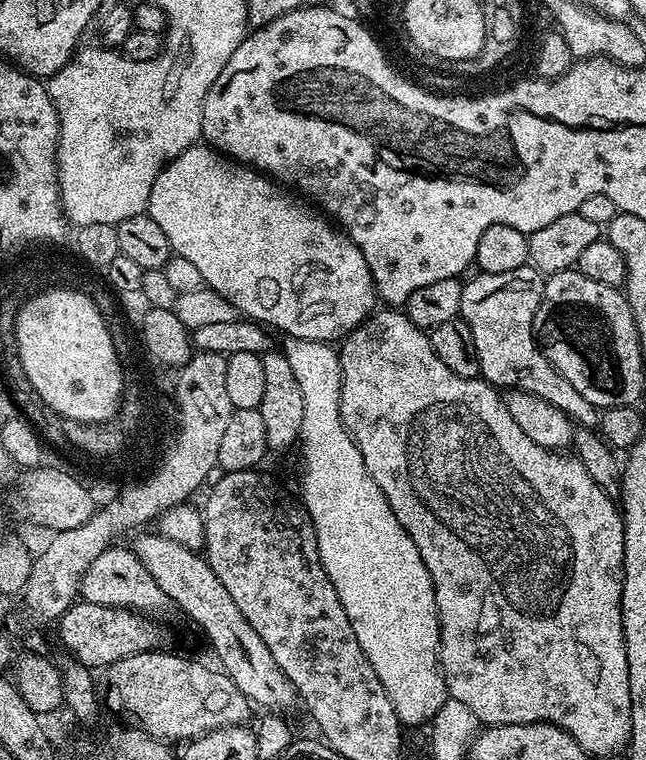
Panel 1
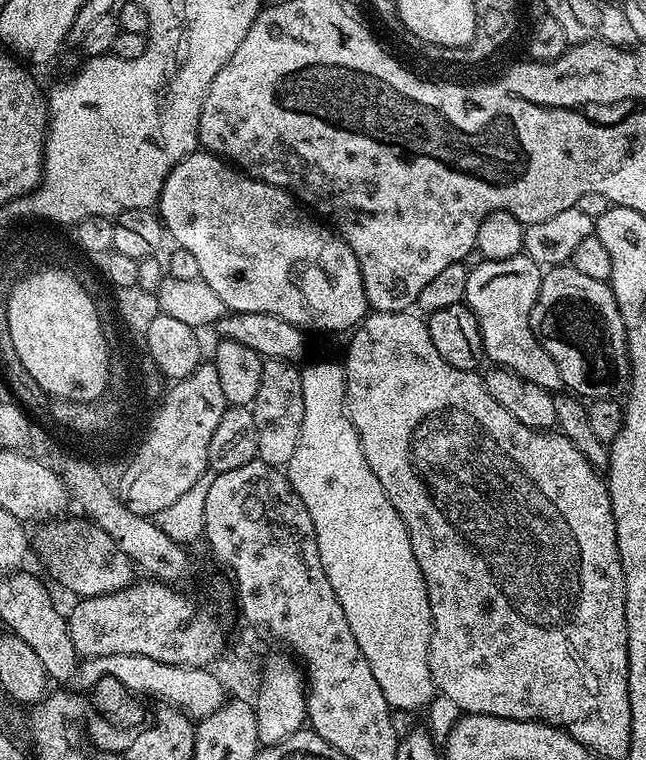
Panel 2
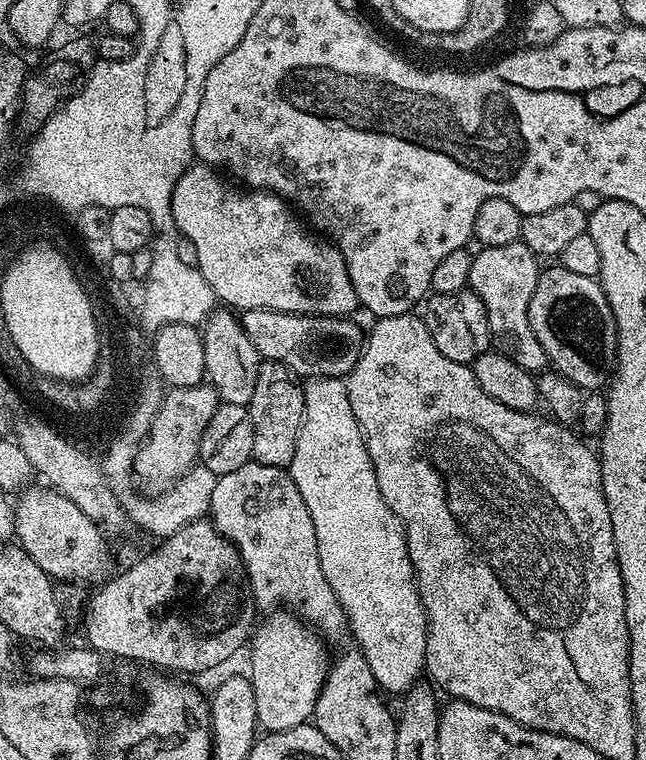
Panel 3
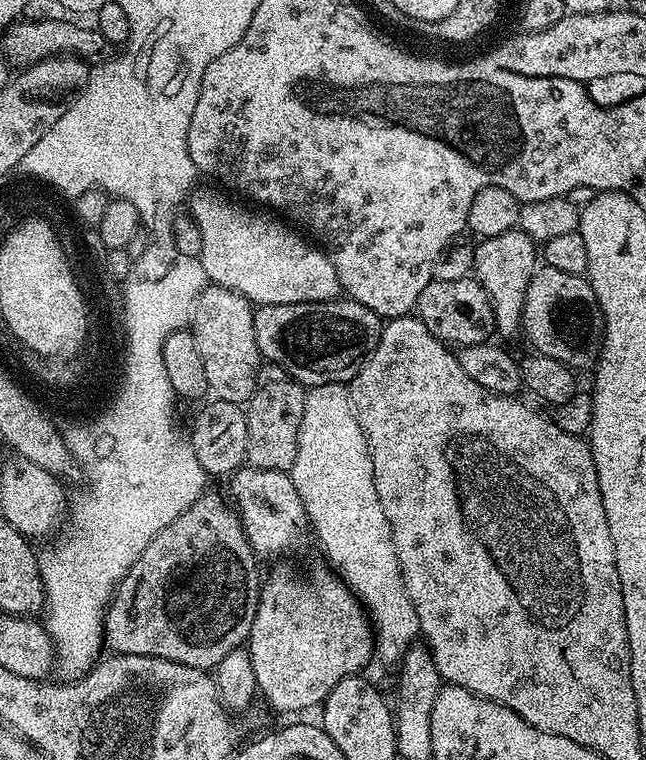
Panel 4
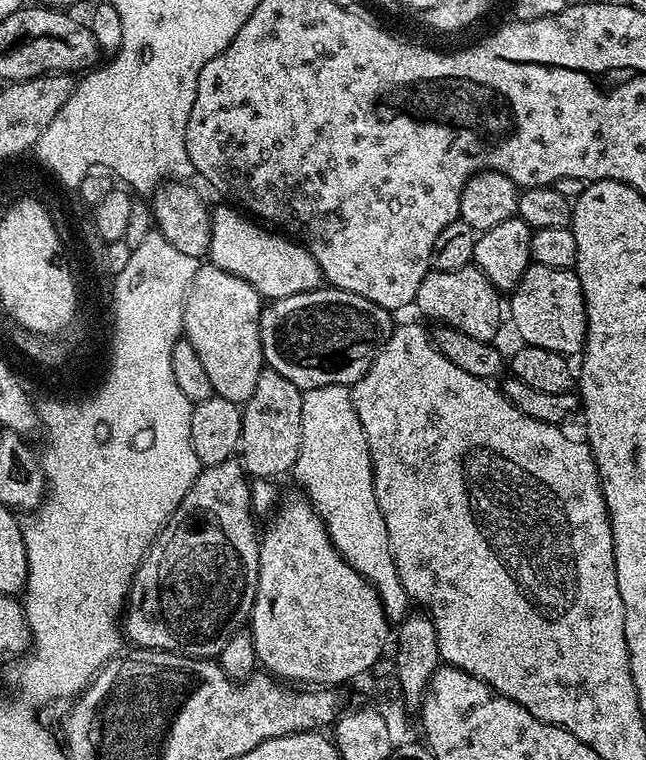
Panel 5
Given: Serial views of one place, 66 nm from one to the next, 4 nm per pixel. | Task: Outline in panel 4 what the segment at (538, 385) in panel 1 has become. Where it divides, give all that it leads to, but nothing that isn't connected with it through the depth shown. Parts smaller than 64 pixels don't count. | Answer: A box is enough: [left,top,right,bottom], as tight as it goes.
[472,226,538,337]

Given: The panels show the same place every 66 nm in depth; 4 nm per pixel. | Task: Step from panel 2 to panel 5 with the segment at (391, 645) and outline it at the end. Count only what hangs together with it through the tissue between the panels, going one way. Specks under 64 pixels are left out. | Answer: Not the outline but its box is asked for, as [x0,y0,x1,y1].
[294,384,410,622]

